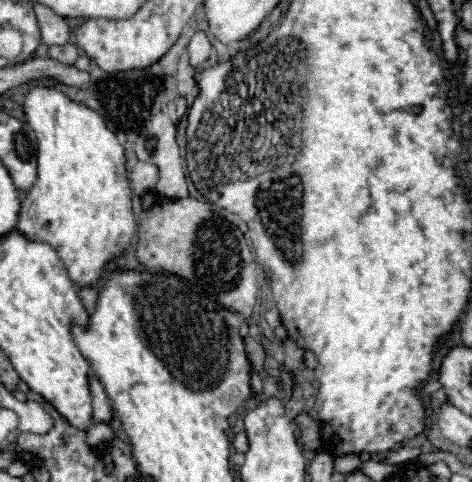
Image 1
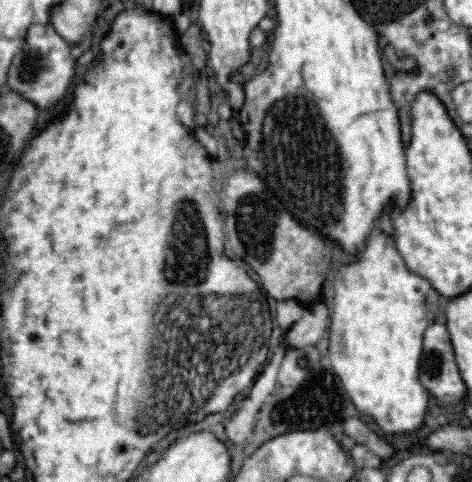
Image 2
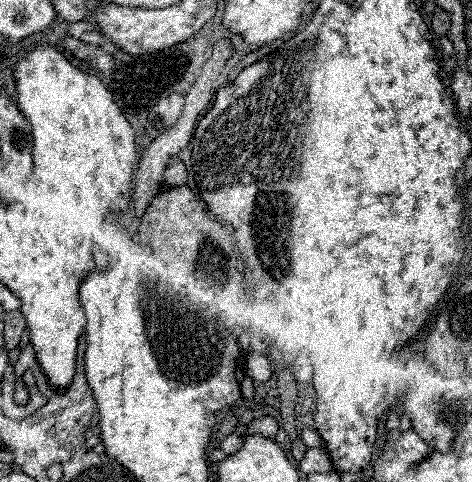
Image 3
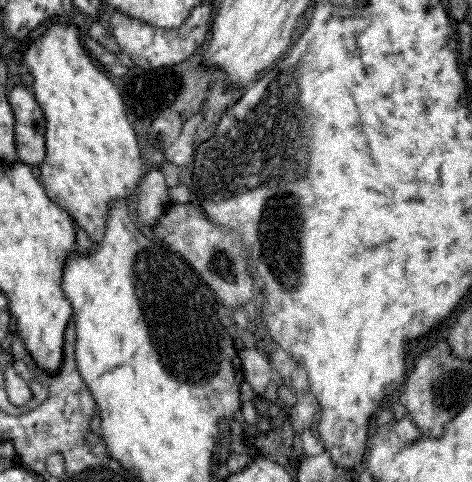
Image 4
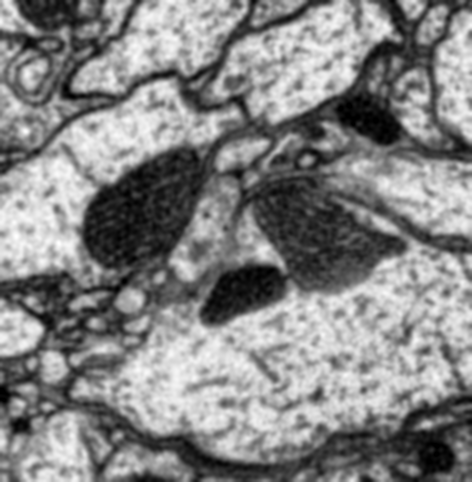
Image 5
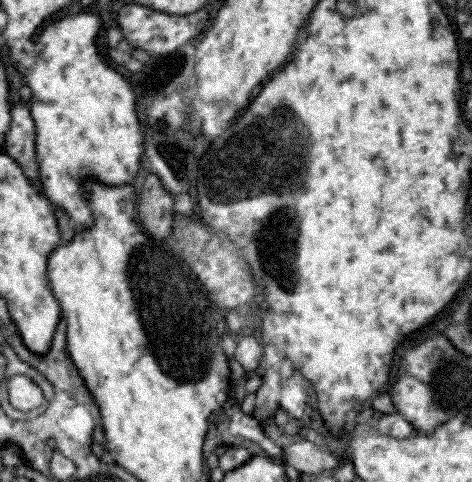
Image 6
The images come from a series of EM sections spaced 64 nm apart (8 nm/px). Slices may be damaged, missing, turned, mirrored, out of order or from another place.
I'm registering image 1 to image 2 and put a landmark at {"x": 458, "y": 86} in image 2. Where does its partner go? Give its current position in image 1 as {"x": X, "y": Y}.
{"x": 55, "y": 431}

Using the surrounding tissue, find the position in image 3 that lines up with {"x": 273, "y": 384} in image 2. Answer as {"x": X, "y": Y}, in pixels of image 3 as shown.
{"x": 189, "y": 95}

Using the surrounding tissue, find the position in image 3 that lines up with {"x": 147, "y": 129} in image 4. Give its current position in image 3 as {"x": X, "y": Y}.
{"x": 143, "y": 115}

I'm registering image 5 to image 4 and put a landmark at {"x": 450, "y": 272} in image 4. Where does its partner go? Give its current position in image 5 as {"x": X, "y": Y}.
{"x": 260, "y": 441}

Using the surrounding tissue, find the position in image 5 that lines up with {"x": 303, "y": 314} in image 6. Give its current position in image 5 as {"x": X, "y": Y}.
{"x": 187, "y": 339}

